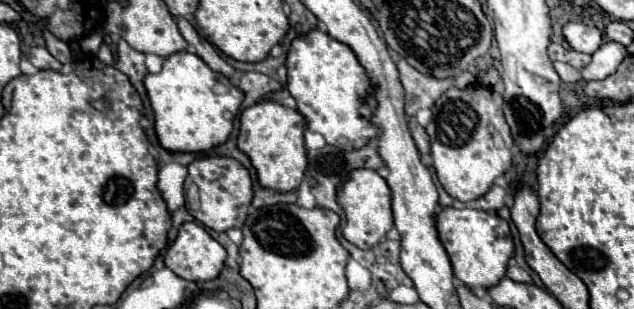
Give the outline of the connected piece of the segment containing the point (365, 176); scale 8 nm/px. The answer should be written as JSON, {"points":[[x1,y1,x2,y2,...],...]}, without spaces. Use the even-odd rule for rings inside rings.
{"points":[[351,170,349,178,337,192,337,202,347,216,347,224,343,226,343,236,351,244,361,250,369,250,381,242,381,238,393,228,393,212,391,212,391,190,375,170]]}

